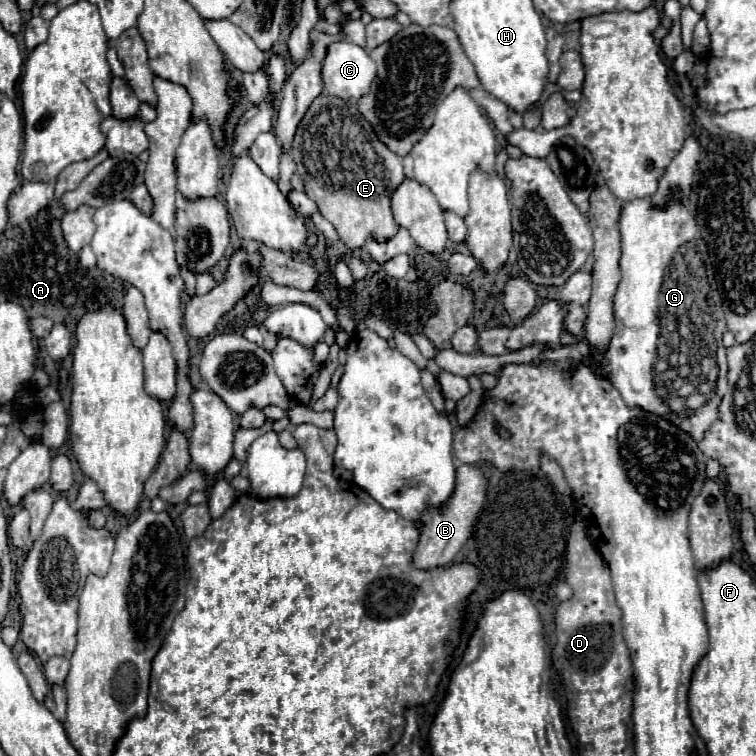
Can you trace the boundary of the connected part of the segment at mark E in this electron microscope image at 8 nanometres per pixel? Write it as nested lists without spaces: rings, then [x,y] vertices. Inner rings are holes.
[[[320,94],[298,124],[292,158],[304,180],[306,194],[318,204],[320,214],[334,224],[340,240],[350,250],[364,246],[370,234],[384,242],[398,232],[390,212],[390,194],[404,180],[402,158],[394,156],[376,138],[370,122],[358,112],[356,102]]]

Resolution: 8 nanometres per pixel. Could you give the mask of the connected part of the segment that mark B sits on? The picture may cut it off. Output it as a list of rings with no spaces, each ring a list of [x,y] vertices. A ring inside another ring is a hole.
[[[458,466],[456,470],[456,490],[440,510],[426,510],[424,512],[424,528],[420,532],[418,548],[414,550],[412,564],[418,570],[432,570],[446,566],[454,560],[458,550],[464,546],[464,542],[470,538],[472,524],[478,516],[478,510],[482,508],[486,498],[486,478],[482,470],[474,466]]]

